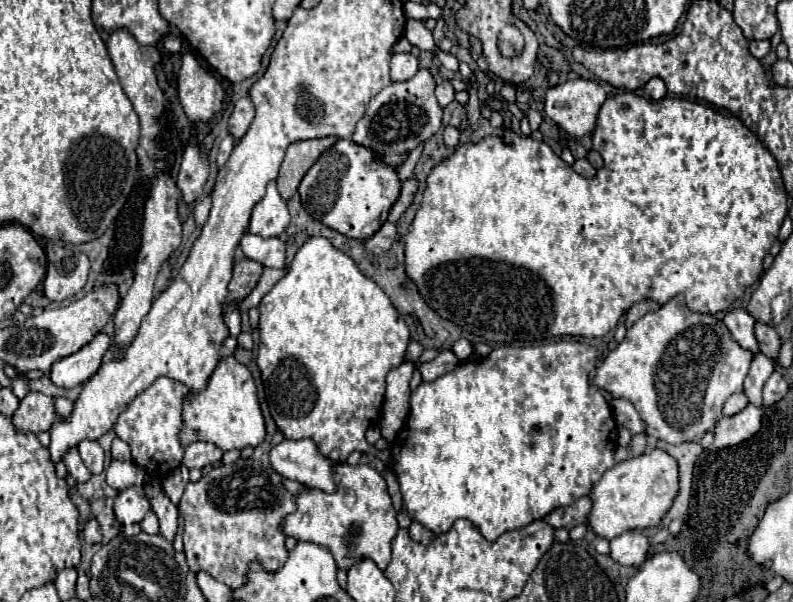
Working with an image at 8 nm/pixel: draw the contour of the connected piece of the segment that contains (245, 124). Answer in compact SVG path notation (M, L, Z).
M243 97L235 103L235 109L229 117L229 135L235 137L235 143L247 133L251 121L255 117L255 109L253 109L253 103L249 101L249 97Z

